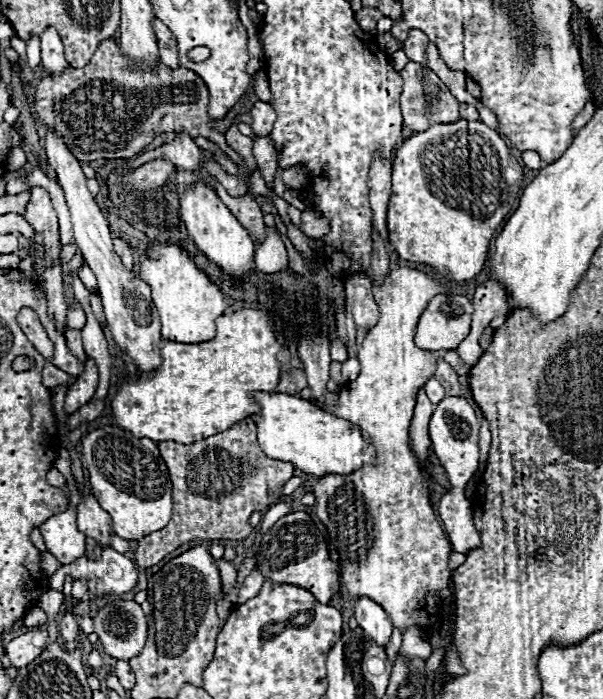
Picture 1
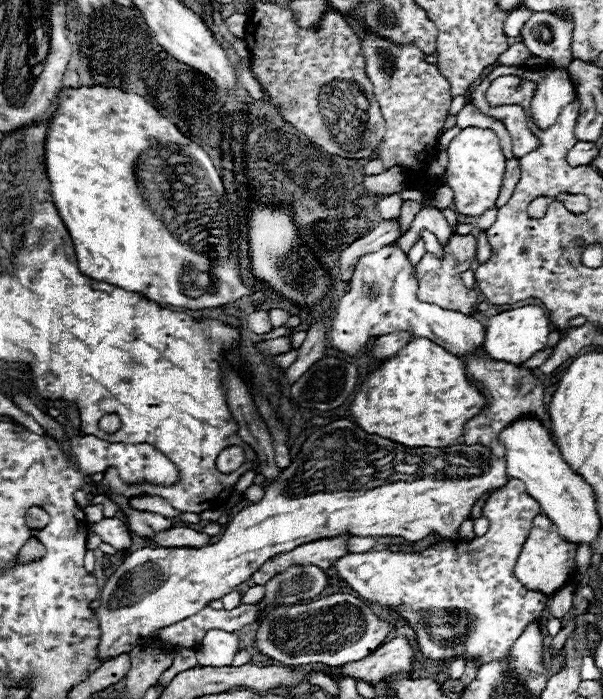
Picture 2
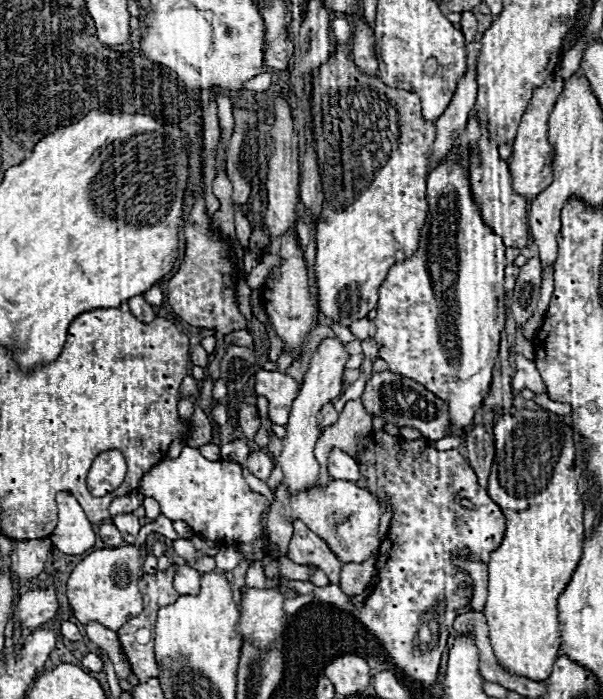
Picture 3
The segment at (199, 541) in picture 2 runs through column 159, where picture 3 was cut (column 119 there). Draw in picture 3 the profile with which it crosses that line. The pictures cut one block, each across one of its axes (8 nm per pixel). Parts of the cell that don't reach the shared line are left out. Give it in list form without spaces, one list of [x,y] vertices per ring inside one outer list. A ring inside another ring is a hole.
[[[102,524],[100,526],[100,538],[108,544],[108,546],[120,546],[122,544],[122,536],[120,536],[120,532],[112,526],[112,524]]]

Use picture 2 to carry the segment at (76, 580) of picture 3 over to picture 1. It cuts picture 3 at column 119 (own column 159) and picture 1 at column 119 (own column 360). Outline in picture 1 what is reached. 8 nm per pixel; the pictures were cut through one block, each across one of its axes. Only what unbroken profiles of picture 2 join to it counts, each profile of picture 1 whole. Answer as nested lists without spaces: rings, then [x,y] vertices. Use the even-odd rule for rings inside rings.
[[[104,426],[82,438],[82,456],[90,472],[92,494],[110,514],[114,534],[126,540],[142,540],[170,522],[172,482],[156,442],[148,438],[134,438],[130,432],[116,426]]]

